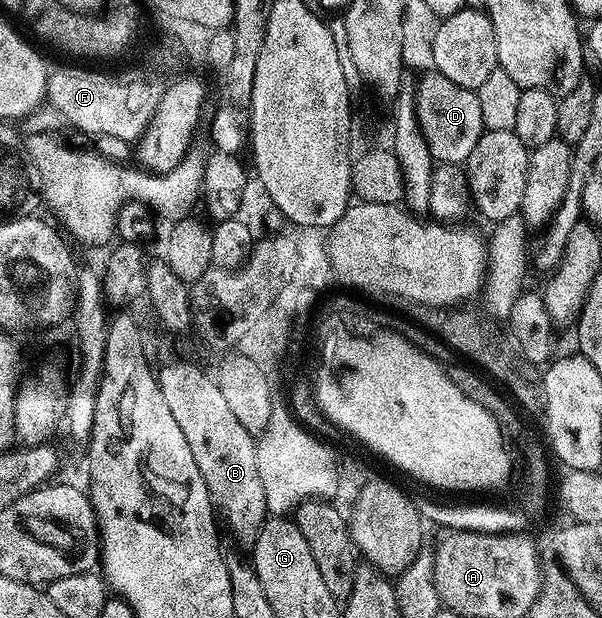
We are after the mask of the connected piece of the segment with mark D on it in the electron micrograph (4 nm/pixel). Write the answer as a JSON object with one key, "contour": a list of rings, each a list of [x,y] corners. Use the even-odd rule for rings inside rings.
{"contour":[[[439,72],[429,73],[424,81],[422,96],[418,98],[417,117],[432,157],[437,163],[467,163],[486,133],[477,91],[462,88],[454,84],[454,80],[446,80],[446,76]]]}

